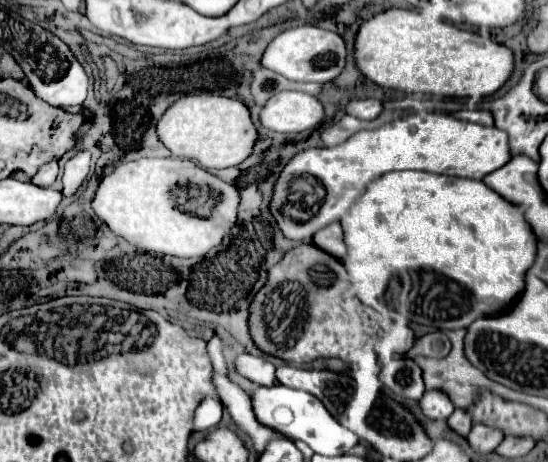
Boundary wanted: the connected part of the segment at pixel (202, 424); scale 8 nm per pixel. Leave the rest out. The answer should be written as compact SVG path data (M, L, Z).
M206 399L194 417L194 431L206 431L214 425L218 425L218 421L222 419L222 403L216 399Z

